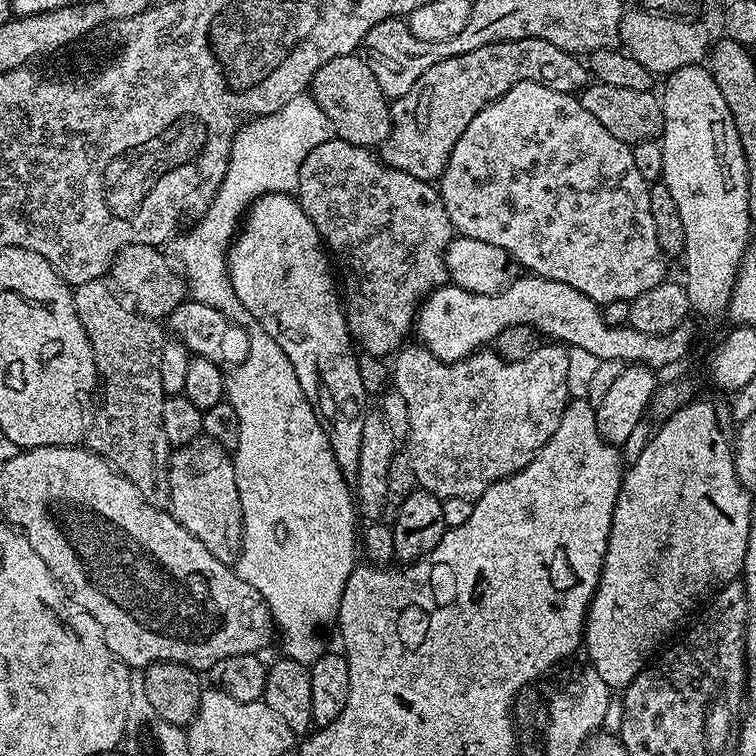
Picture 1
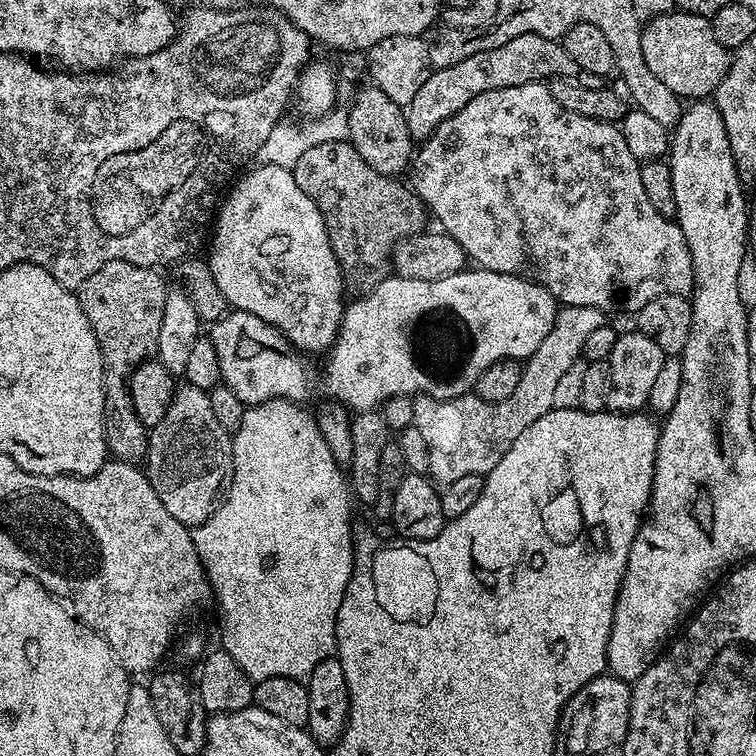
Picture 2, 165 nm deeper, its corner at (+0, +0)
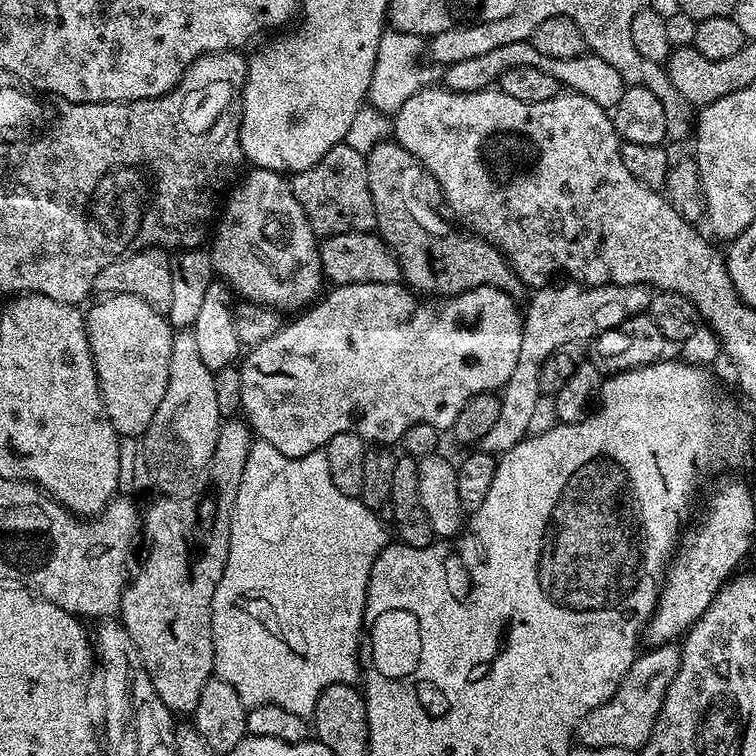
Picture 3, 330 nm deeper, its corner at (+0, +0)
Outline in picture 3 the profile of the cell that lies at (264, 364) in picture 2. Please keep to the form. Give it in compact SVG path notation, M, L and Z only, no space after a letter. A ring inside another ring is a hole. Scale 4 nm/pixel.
M403 283L395 284L341 284L331 289L328 297L317 299L307 310L301 311L297 320L281 323L280 329L266 342L258 342L258 346L248 348L243 353L238 367L242 374L242 416L249 428L259 439L270 442L274 450L283 456L305 456L318 452L334 438L334 434L353 432L366 442L376 446L392 446L400 442L406 430L418 423L429 423L439 430L451 429L458 418L462 406L483 392L496 392L503 389L508 379L518 366L518 350L522 350L524 337L524 317L522 308L516 305L515 295L503 292L500 288L482 286L472 288L468 292L460 292L456 296L447 297L435 308L435 303L419 304L417 297Z

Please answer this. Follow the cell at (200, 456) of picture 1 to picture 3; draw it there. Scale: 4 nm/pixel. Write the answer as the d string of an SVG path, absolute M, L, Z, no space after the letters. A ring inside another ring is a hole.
M177 331L170 346L170 382L166 382L166 394L158 405L158 414L154 414L154 422L142 437L143 467L148 467L163 495L195 497L200 475L209 471L222 423L212 373L198 354L192 331Z

